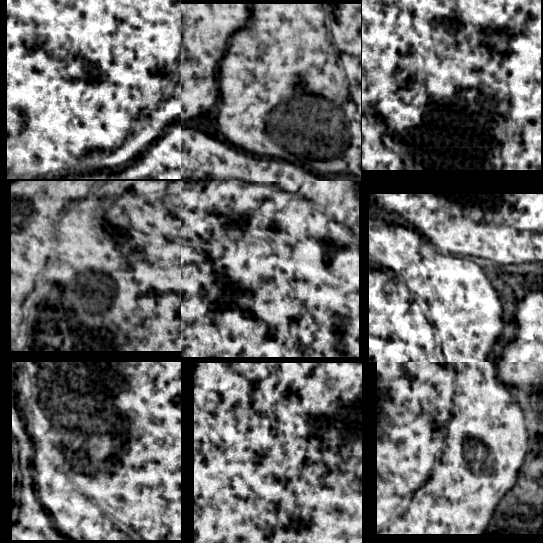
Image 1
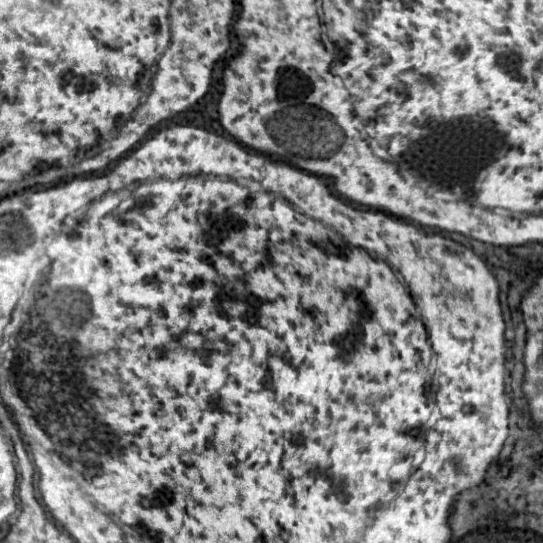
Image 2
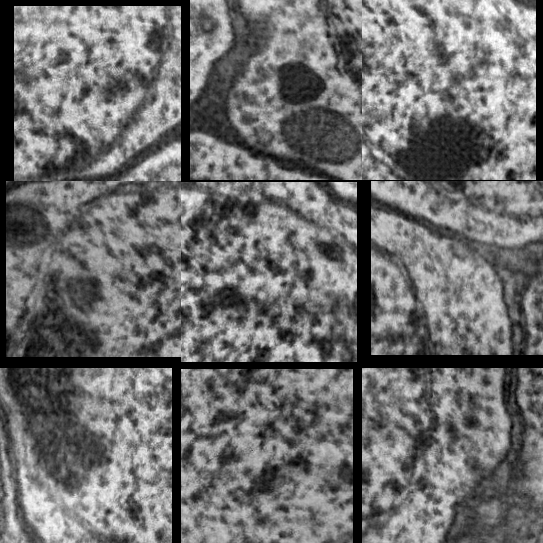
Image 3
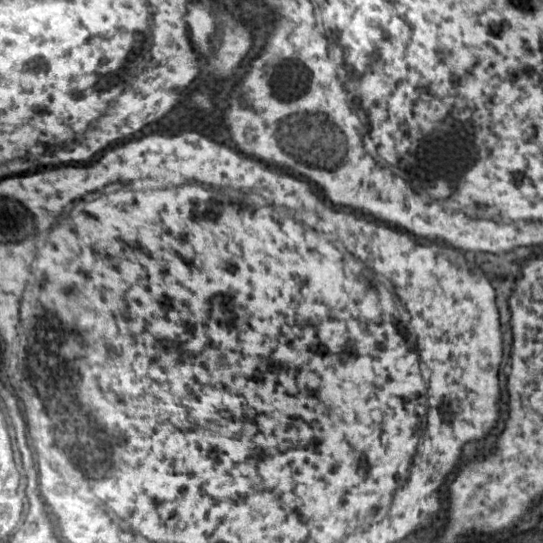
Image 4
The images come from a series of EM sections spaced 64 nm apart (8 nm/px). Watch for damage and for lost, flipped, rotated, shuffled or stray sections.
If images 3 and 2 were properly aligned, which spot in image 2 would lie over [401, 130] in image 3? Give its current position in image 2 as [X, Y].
[407, 131]

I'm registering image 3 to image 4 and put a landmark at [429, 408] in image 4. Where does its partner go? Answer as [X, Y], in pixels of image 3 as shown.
[431, 419]

